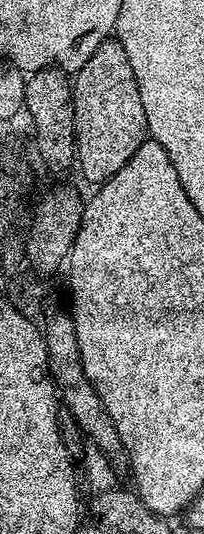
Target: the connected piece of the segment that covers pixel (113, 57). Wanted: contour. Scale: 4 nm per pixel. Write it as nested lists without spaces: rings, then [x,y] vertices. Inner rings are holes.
[[[115,38],[101,43],[99,50],[83,62],[71,83],[77,147],[75,164],[78,169],[81,167],[83,179],[90,180],[93,186],[100,186],[131,162],[131,154],[135,154],[149,136],[147,114],[143,114],[143,98],[139,98],[131,58],[127,58],[127,50],[123,50]]]

